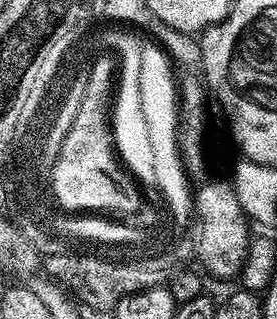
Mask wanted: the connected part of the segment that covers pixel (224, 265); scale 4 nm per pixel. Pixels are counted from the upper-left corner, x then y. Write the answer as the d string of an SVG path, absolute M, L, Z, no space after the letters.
M206 180L201 190L195 193L195 225L197 221L197 257L200 268L212 273L224 274L228 279L238 276L245 262L251 240L251 222L239 203L232 184L225 181Z

